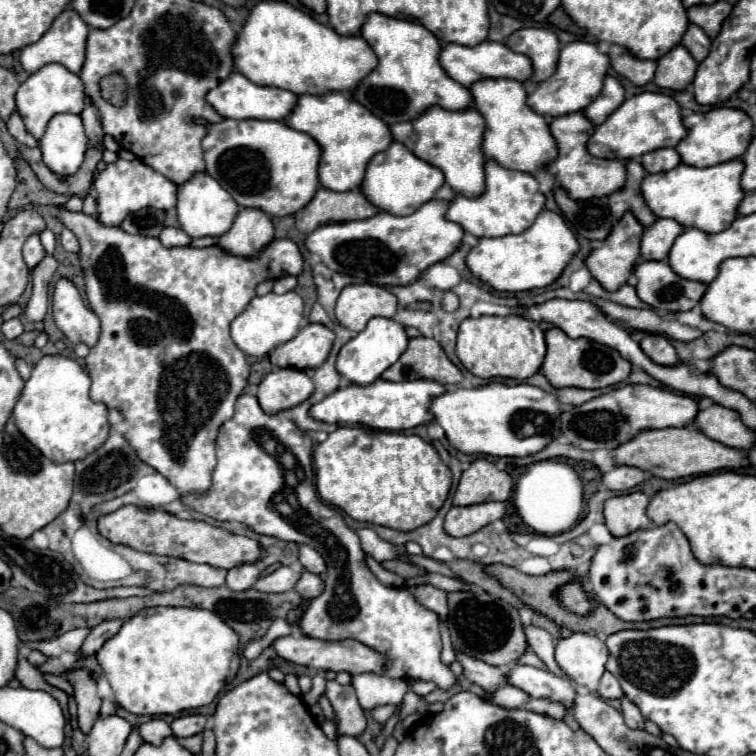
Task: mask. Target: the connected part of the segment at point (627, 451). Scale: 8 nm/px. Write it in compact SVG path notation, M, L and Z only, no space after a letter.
M694 426L684 428L662 428L662 430L642 430L642 434L636 434L630 438L630 442L624 442L622 446L616 446L612 450L616 466L636 466L644 472L650 472L656 478L664 480L676 480L696 474L708 474L714 470L734 470L740 466L746 466L746 454L724 446L716 440L710 440L702 432L698 432Z

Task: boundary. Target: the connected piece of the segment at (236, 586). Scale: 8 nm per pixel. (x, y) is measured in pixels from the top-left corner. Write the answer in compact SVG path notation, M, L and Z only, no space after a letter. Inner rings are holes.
M242 564L242 566L236 566L236 568L228 570L226 586L234 592L248 590L258 580L258 576L260 576L260 570L254 564Z

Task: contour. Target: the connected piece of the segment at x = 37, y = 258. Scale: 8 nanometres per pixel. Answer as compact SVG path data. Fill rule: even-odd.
M38 234L30 236L26 240L26 244L24 244L24 262L26 262L26 266L30 270L34 270L44 260L44 256L46 256L46 252L44 252L44 248L40 244L40 236Z

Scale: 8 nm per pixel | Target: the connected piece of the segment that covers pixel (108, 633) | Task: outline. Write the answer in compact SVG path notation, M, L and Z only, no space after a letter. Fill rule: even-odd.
M116 618L116 620L106 620L106 622L100 622L98 626L92 628L92 632L88 634L88 638L84 640L84 646L82 646L82 656L90 656L90 654L96 654L102 644L112 638L114 634L118 634L118 630L122 628L124 620L122 618Z

